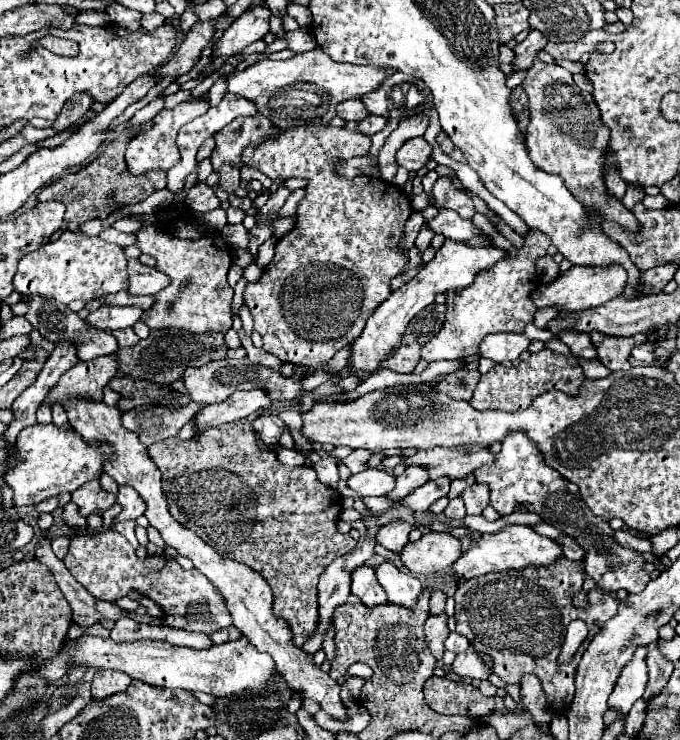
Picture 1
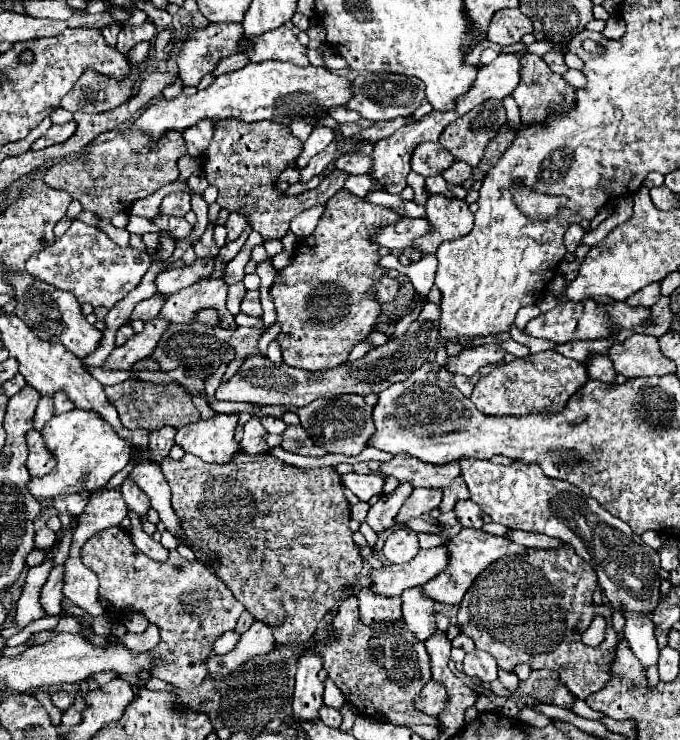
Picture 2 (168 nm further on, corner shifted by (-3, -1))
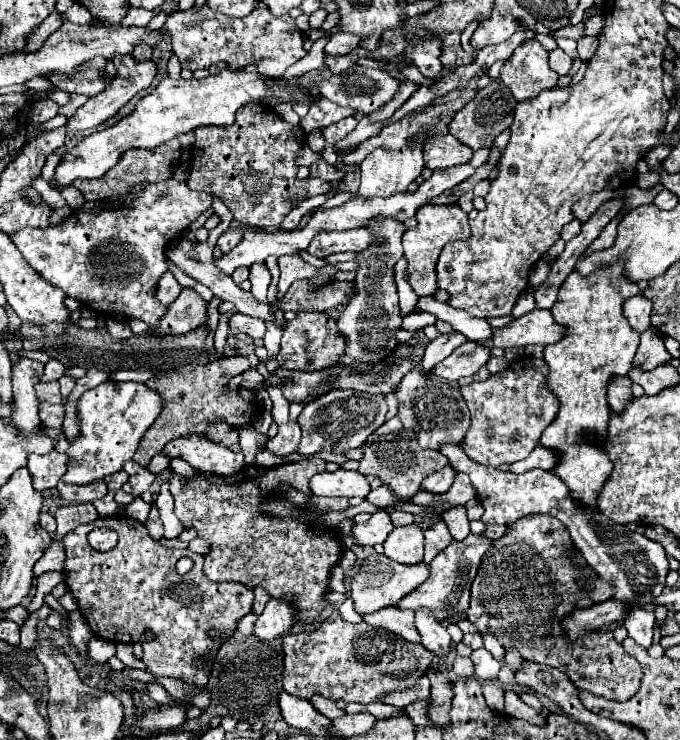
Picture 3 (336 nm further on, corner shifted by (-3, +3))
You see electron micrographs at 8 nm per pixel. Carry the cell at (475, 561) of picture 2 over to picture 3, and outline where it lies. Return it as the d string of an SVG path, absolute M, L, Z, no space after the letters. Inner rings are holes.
M470 534L464 542L452 542L444 552L440 552L440 556L436 556L428 568L430 568L430 576L416 588L412 590L408 596L404 596L396 606L400 610L420 610L426 608L432 612L432 616L442 622L446 618L452 618L460 612L468 610L468 602L470 602L470 584L478 572L480 560L486 554L486 550L492 546L490 538L484 536L476 536Z

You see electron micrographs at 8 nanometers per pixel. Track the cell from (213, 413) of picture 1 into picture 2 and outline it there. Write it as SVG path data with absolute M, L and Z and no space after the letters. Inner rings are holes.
M216 414L210 420L198 420L178 430L176 444L194 456L200 456L204 462L228 462L236 450L240 450L234 440L234 432L238 428L238 414Z

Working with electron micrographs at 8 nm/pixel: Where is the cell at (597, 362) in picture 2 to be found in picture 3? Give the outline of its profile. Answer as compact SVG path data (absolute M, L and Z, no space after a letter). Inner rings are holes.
M612 378L608 384L608 404L614 414L622 414L624 408L634 400L632 396L632 380L630 378Z

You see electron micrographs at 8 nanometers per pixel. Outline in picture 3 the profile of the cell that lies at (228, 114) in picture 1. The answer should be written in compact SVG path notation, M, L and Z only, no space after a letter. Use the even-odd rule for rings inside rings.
M168 178L156 184L142 184L142 192L130 204L118 204L102 208L102 212L92 214L84 210L74 210L62 224L40 228L22 228L10 238L28 264L52 286L64 290L70 298L82 302L84 306L114 318L138 318L144 320L150 328L156 328L158 322L166 316L168 304L162 304L154 298L158 290L158 280L168 270L166 262L166 244L180 238L188 226L212 206L212 196L204 192L194 192L176 178Z

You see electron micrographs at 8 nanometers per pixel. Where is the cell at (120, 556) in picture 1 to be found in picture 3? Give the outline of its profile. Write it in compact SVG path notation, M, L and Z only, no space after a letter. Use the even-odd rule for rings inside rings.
M116 514L116 516L108 516L108 518L98 518L90 524L82 524L76 530L72 530L70 534L64 536L64 550L66 550L66 562L64 562L64 582L68 586L68 590L74 594L74 598L78 600L80 612L86 618L90 630L108 642L114 644L136 644L140 642L144 648L144 656L142 662L148 666L148 670L156 676L168 676L168 678L184 678L184 682L200 682L206 684L208 682L208 674L200 674L200 670L196 670L196 666L192 666L192 658L196 658L196 654L216 654L218 646L216 642L212 642L212 638L208 636L210 630L220 630L228 636L234 634L236 624L240 618L244 618L250 610L252 610L252 600L254 600L254 592L252 588L240 584L240 582L212 582L204 576L202 566L204 566L204 556L186 550L178 550L178 548L166 548L162 544L158 544L154 538L150 538L148 530L144 526L140 526L138 520L128 518L124 514ZM106 526L110 530L116 530L118 534L118 544L116 548L108 550L108 552L98 552L94 550L86 536L90 530ZM186 556L194 562L192 570L184 576L180 576L176 572L176 562ZM146 630L150 630L154 634L152 640L146 640Z

